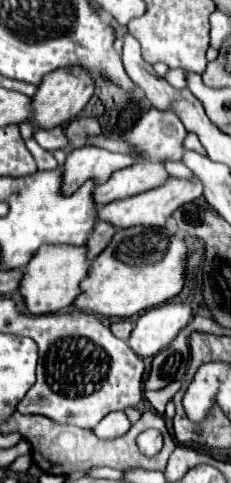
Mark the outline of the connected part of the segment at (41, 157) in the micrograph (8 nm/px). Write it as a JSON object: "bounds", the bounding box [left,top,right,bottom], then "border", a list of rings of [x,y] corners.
{"bounds":[25,139,57,171],"border":[[[27,139],[25,145],[27,145],[27,149],[31,151],[31,155],[35,157],[35,161],[37,161],[37,169],[39,169],[39,171],[45,171],[45,169],[49,171],[49,169],[55,169],[55,167],[57,167],[57,161],[55,161],[53,153],[41,149],[33,139]]]}

